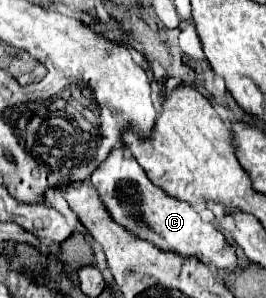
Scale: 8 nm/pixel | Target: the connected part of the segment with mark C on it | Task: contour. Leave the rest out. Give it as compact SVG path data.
M117 146L111 156L101 162L95 174L91 174L91 182L97 188L109 216L133 236L151 242L159 250L167 250L179 256L195 256L199 262L217 270L233 272L237 268L235 248L223 238L223 234L213 224L203 222L187 202L171 198L161 188L157 188L127 148Z

